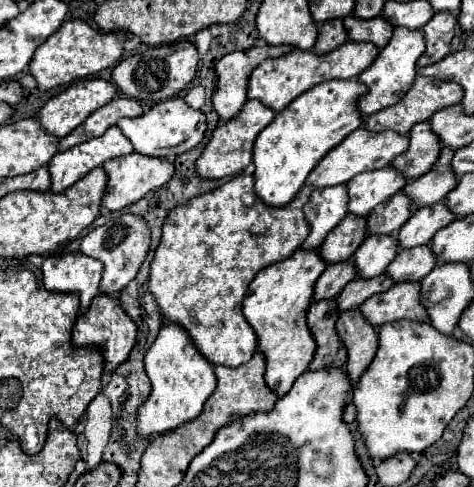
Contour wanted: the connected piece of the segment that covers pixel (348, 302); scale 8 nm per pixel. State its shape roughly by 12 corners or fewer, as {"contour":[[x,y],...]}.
{"contour":[[386,273],[354,279],[338,295],[340,311],[358,309],[384,293],[394,279]]}

